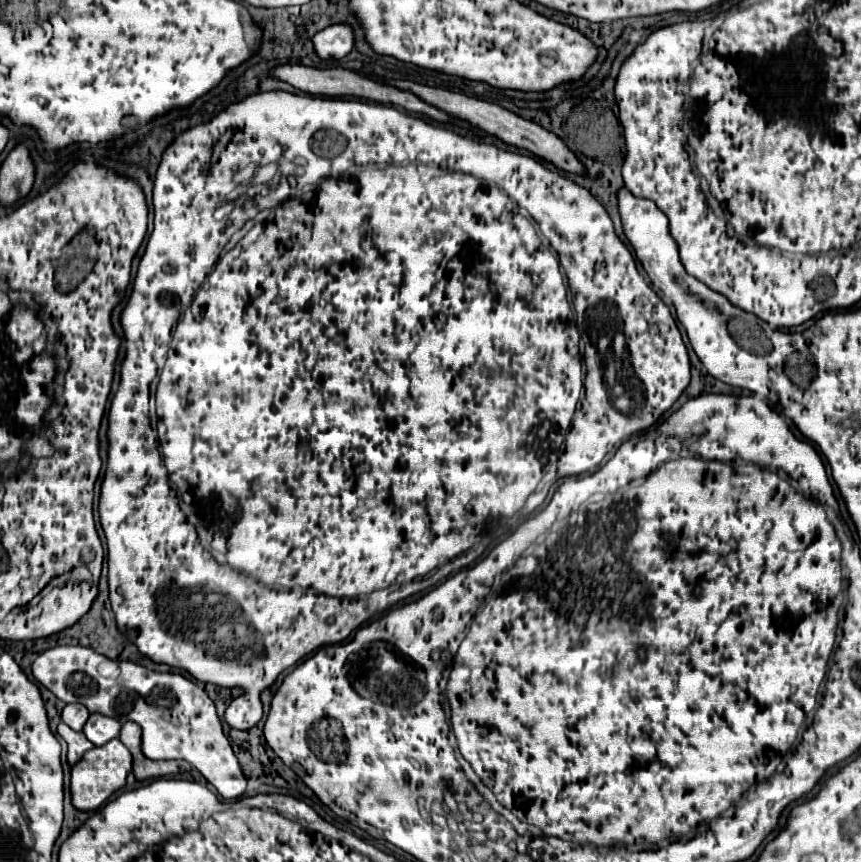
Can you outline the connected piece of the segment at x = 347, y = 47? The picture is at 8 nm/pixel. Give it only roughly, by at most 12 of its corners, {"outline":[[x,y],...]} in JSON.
{"outline":[[331,25],[311,41],[319,59],[341,59],[353,49],[353,29]]}

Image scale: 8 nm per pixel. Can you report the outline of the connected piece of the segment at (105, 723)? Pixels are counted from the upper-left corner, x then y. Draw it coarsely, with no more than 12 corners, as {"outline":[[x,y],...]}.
{"outline":[[89,715],[83,733],[93,745],[105,745],[121,731],[117,719]]}

